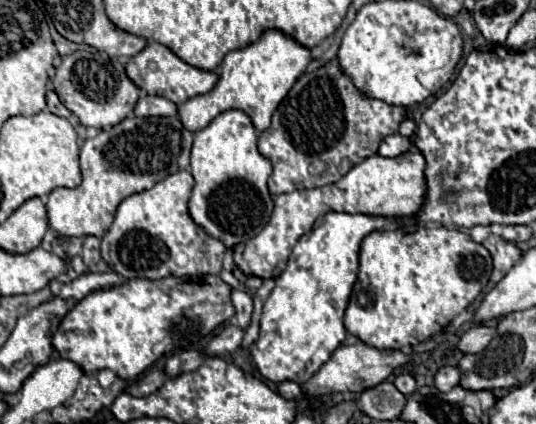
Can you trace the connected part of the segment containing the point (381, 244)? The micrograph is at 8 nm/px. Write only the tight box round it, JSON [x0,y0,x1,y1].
[344,224,490,350]

